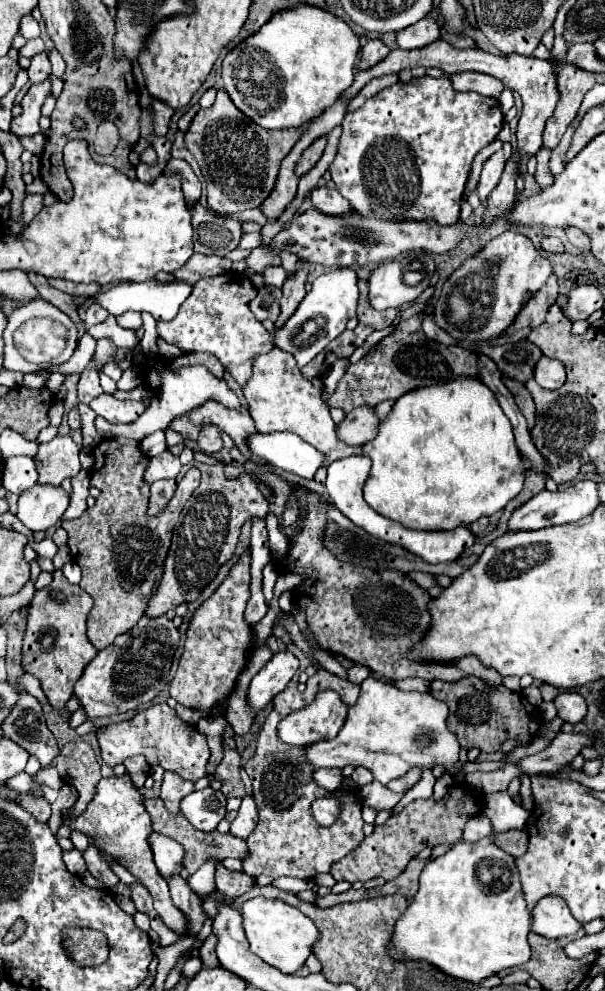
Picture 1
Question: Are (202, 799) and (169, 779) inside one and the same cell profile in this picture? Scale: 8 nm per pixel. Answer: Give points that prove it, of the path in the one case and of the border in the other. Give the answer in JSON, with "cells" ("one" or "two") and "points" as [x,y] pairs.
{"cells":"two","points":[[180,813],[181,800],[185,796],[187,796],[187,794],[190,794],[192,791],[195,790]]}

